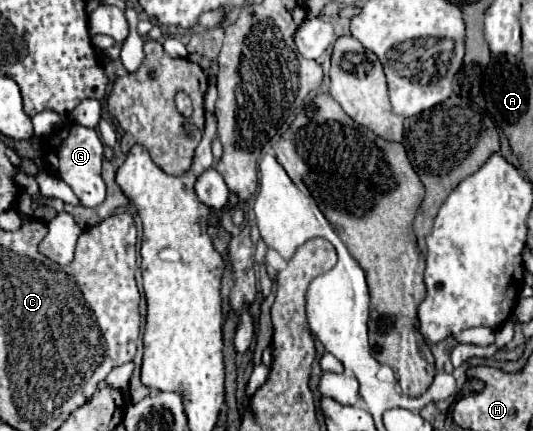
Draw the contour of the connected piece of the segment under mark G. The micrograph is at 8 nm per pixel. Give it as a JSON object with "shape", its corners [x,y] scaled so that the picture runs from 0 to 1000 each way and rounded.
{"shape":[[[129,285],[103,313],[96,313],[84,332],[84,360],[103,406],[111,406],[148,457],[152,476],[178,480],[197,462],[197,420],[189,411],[189,378],[193,378],[193,332],[178,299]]]}

